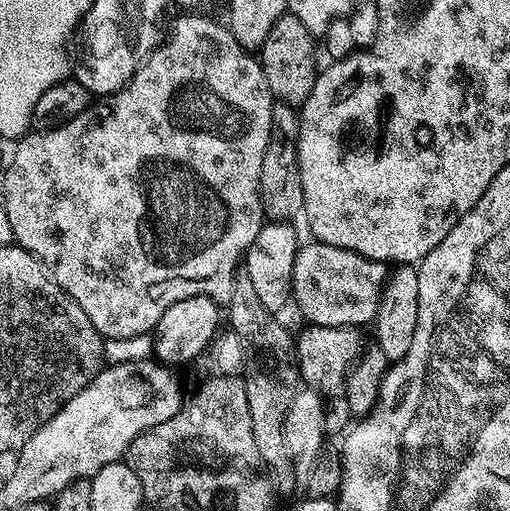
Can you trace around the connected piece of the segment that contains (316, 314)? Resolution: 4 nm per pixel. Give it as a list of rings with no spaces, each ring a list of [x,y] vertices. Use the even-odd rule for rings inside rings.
[[[314,239],[300,244],[299,254],[291,268],[291,291],[294,304],[299,304],[299,309],[308,317],[312,325],[321,327],[356,327],[369,326],[376,320],[379,304],[383,299],[383,291],[389,284],[389,269],[384,262],[374,261],[360,253],[354,253],[341,247],[326,245]]]

